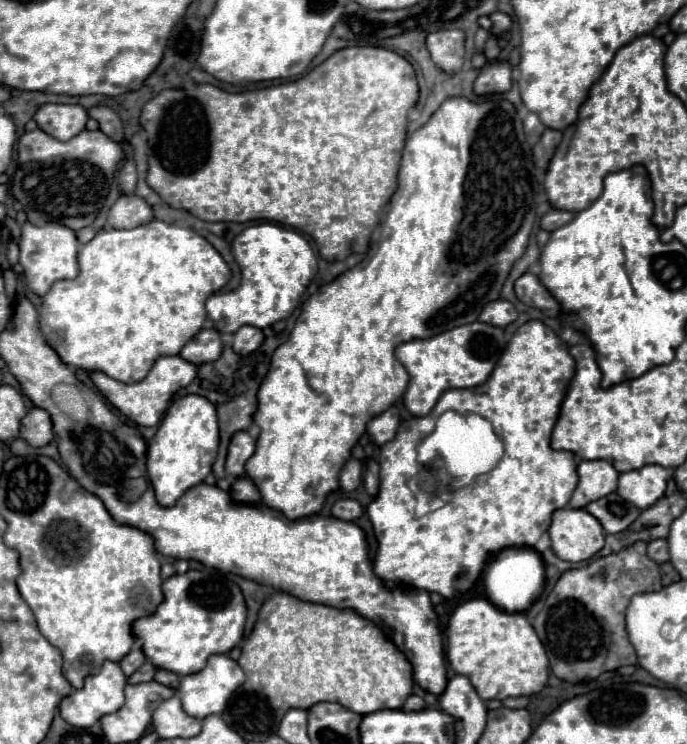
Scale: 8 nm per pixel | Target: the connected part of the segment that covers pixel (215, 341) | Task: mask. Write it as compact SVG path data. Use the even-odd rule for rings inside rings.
M203 328L193 340L189 340L183 350L181 358L185 358L191 364L205 364L205 362L215 362L221 356L223 342L221 336L215 328Z

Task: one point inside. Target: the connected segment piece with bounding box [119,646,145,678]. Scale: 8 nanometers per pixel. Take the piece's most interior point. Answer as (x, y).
(133, 660)

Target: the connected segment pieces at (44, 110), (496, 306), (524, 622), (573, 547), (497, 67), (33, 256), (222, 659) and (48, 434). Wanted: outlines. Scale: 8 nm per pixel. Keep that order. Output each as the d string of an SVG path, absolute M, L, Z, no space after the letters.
M45 104L33 116L37 126L57 140L69 140L79 134L87 118L87 112L77 104Z
M501 298L489 302L489 306L485 306L485 310L479 316L481 322L489 322L489 324L501 326L501 328L511 324L515 318L517 318L515 306L511 302L507 302L507 300L501 300Z
M475 598L455 608L447 626L447 660L457 674L463 674L471 680L473 688L485 702L493 698L505 700L509 696L537 694L547 684L549 678L549 660L545 648L541 646L541 640L537 638L537 632L533 630L525 614L501 612L485 598Z
M583 508L555 510L549 536L553 552L567 562L587 560L605 544L601 524Z
M495 62L483 68L475 80L475 94L503 94L511 90L511 66L507 62Z
M25 222L21 228L19 250L21 250L19 262L23 264L27 286L37 296L45 296L53 282L71 280L71 278L77 278L79 274L79 266L77 266L79 242L75 238L75 232L69 230L67 226L57 226L57 224L33 226L31 222Z
M213 654L207 660L207 666L197 672L197 674L189 674L181 680L181 688L177 690L177 696L183 702L183 710L197 718L203 720L211 714L221 714L227 706L227 700L231 698L231 694L241 686L241 682L245 680L243 670L239 668L239 664L235 660L231 660L227 654Z
M31 408L27 416L21 420L21 434L19 434L29 446L45 446L53 440L53 426L51 418L41 408Z

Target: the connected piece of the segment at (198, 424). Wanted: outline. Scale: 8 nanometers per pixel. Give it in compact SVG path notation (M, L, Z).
M187 394L173 400L147 448L147 474L157 502L161 506L175 506L185 490L203 482L217 458L217 448L219 428L213 404L197 394Z

